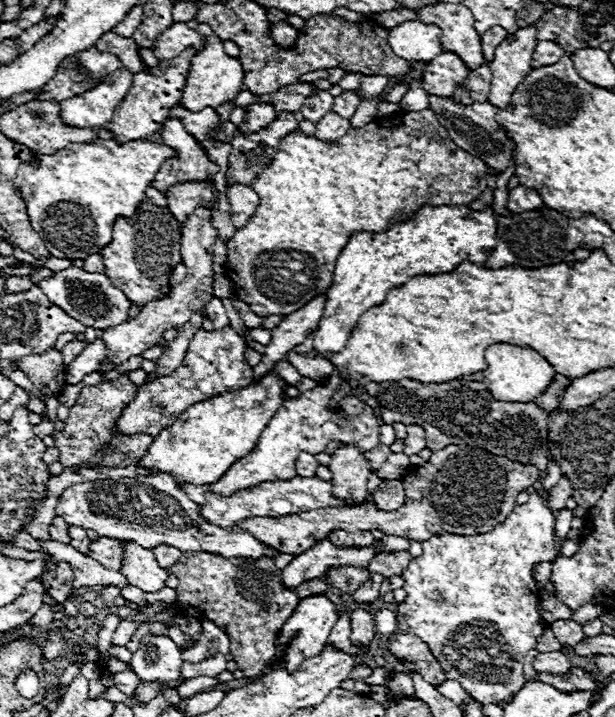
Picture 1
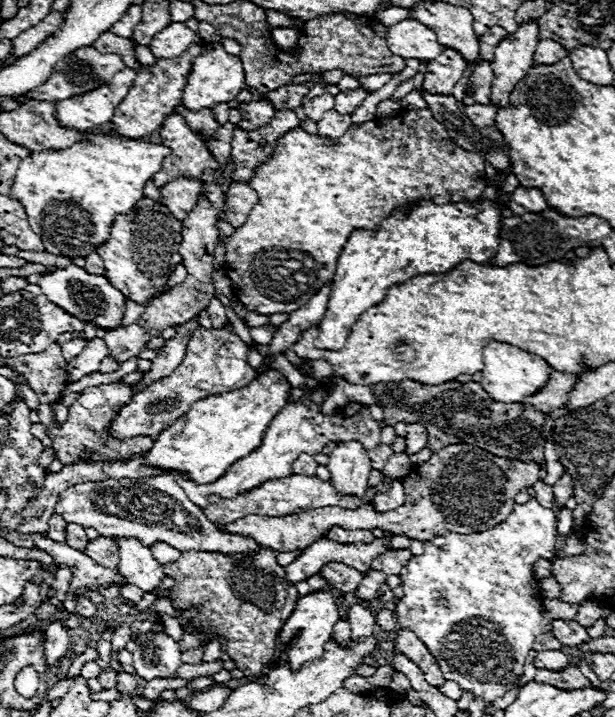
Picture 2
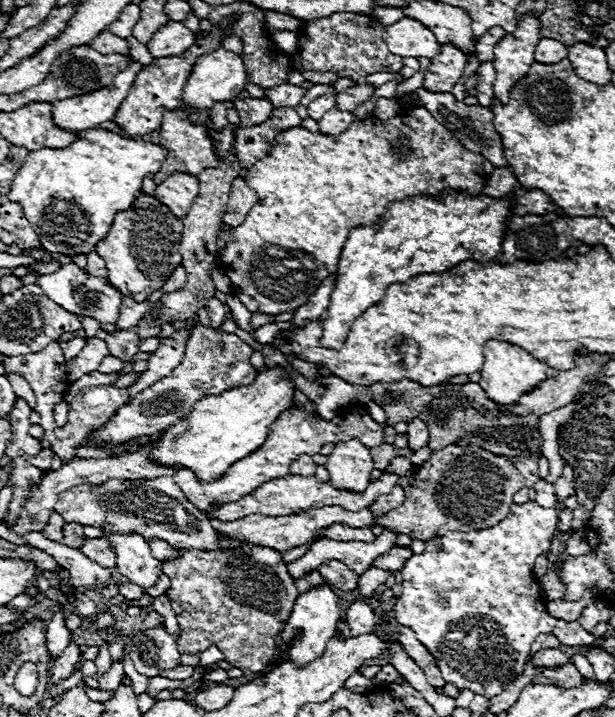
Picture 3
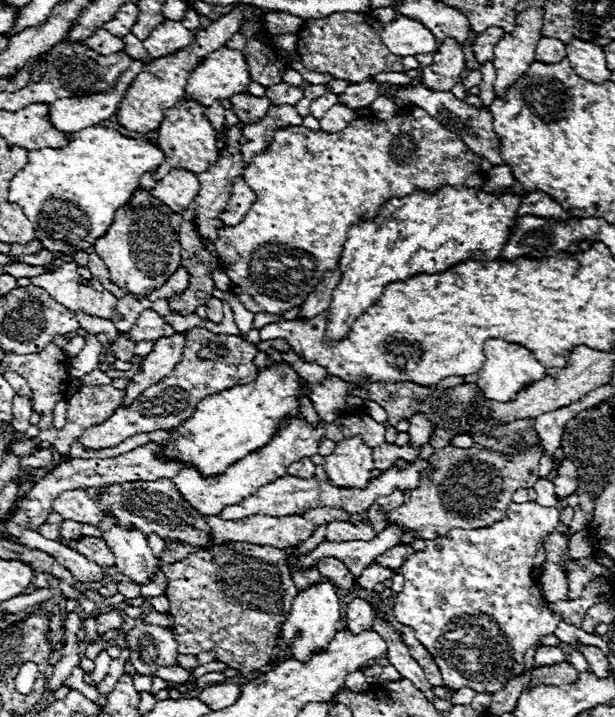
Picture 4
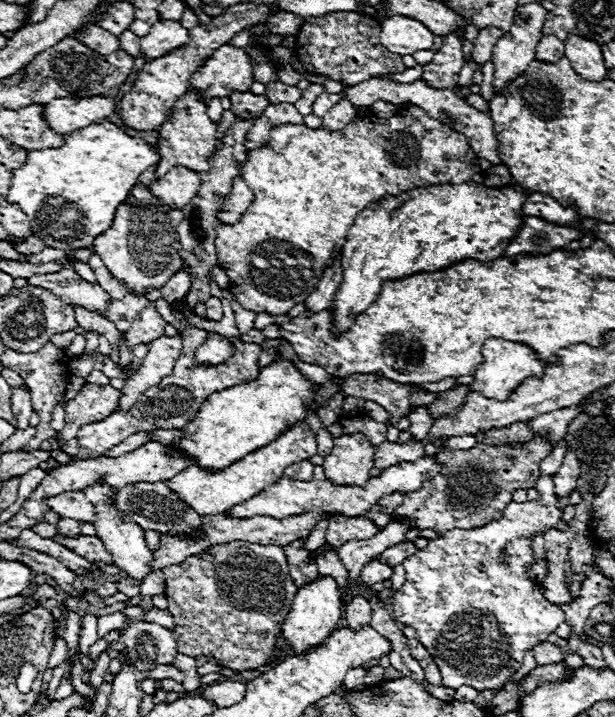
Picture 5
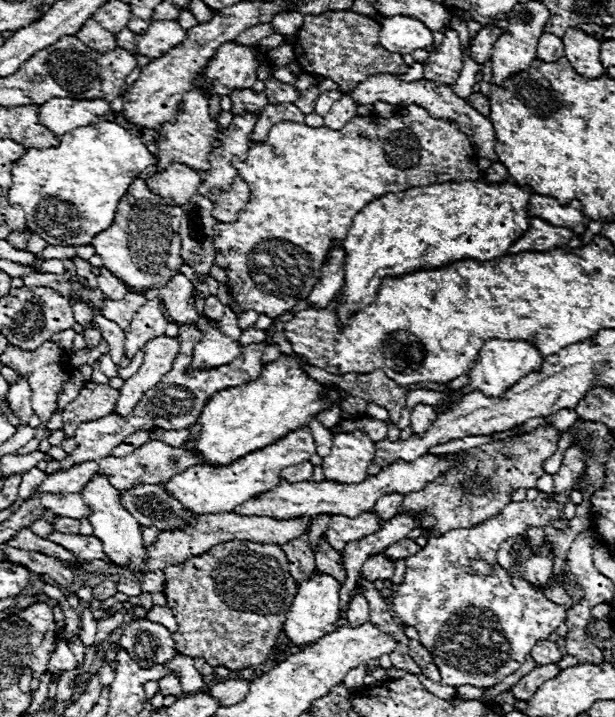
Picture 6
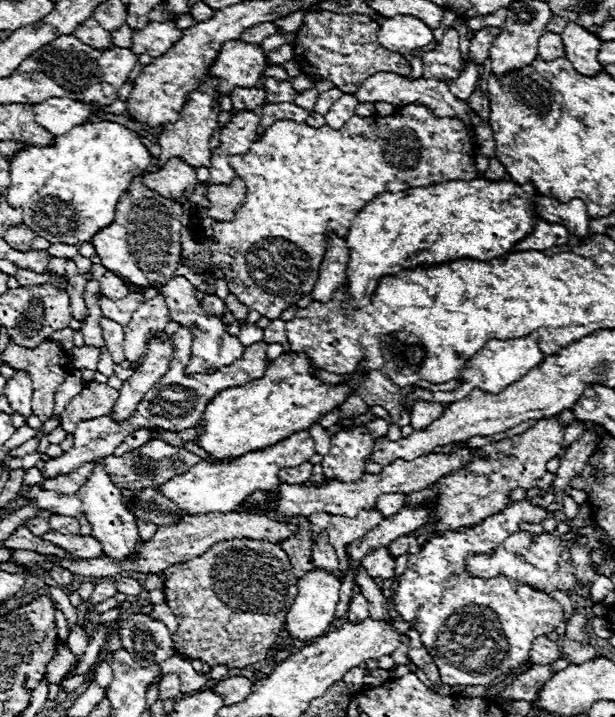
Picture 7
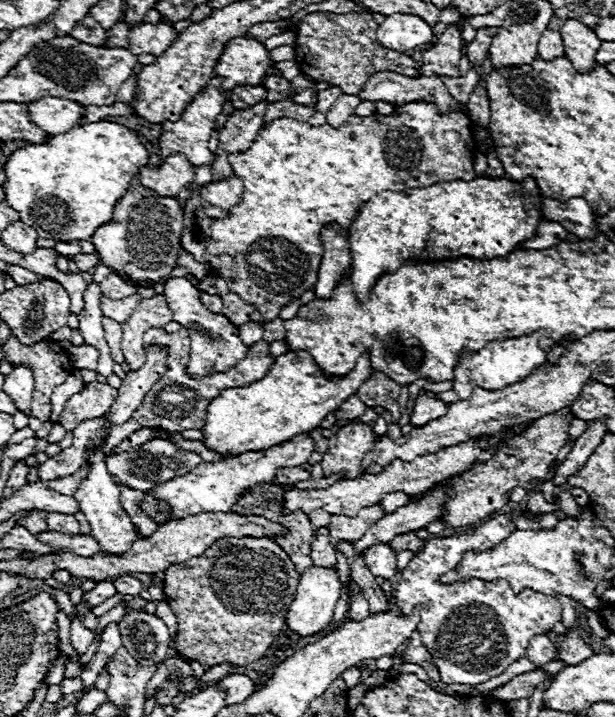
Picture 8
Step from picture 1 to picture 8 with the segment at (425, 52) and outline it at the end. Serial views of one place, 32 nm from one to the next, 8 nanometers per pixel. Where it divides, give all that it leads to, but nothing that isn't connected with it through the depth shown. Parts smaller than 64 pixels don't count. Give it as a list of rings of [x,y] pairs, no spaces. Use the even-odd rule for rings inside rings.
[[[392,14],[378,26],[378,42],[384,48],[406,52],[418,44],[432,40],[432,28],[412,14]]]

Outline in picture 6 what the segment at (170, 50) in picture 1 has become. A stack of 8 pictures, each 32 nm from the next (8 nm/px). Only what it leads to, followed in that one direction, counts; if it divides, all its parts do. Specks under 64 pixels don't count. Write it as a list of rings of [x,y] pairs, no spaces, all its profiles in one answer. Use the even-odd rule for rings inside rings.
[[[174,20],[154,22],[148,26],[144,34],[136,34],[136,54],[144,54],[150,58],[164,56],[170,48],[184,40],[186,30],[178,26]]]

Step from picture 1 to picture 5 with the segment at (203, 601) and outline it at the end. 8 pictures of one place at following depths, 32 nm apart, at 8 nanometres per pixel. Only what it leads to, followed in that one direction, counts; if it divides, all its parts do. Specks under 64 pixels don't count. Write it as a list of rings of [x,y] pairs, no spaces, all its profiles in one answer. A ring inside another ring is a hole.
[[[234,540],[232,544],[218,544],[216,548],[208,548],[188,560],[166,566],[166,598],[168,608],[176,620],[174,640],[178,642],[178,652],[186,656],[208,656],[212,664],[220,664],[230,670],[252,670],[270,658],[280,628],[290,610],[292,598],[298,588],[288,572],[288,560],[282,548],[264,548],[262,544],[244,544]]]

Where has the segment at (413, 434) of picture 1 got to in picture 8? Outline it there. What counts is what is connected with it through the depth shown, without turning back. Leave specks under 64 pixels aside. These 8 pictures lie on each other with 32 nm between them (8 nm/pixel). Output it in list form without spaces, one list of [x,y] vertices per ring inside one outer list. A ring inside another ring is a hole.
[[[422,390],[420,396],[414,402],[414,408],[412,408],[412,414],[410,414],[410,422],[412,422],[412,426],[422,426],[428,420],[444,416],[446,408],[448,408],[448,404],[438,400],[434,392]]]

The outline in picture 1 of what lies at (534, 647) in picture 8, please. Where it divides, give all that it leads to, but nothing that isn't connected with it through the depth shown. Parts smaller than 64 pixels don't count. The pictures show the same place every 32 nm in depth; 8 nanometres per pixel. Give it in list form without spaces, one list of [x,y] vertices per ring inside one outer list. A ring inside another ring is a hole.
[[[556,650],[556,652],[540,652],[534,658],[532,666],[538,672],[552,672],[552,674],[564,674],[564,672],[568,672],[572,668],[568,656],[562,654],[560,650]]]

